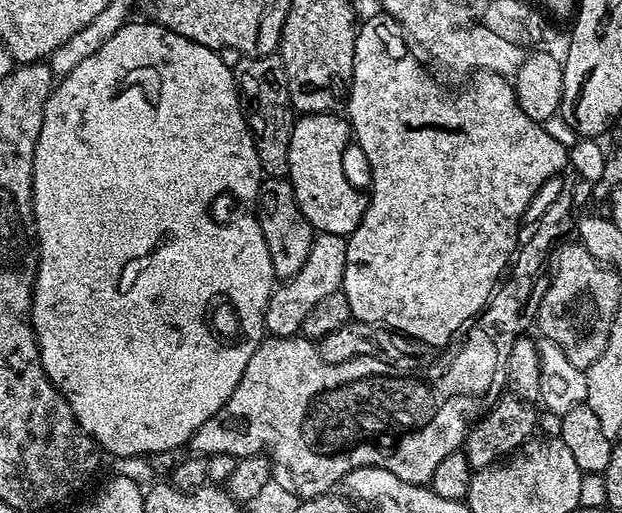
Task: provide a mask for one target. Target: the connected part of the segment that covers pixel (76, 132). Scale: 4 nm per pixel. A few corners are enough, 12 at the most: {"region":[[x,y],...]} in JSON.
{"region":[[127,22],[34,155],[40,358],[189,445],[267,335],[234,69]]}

